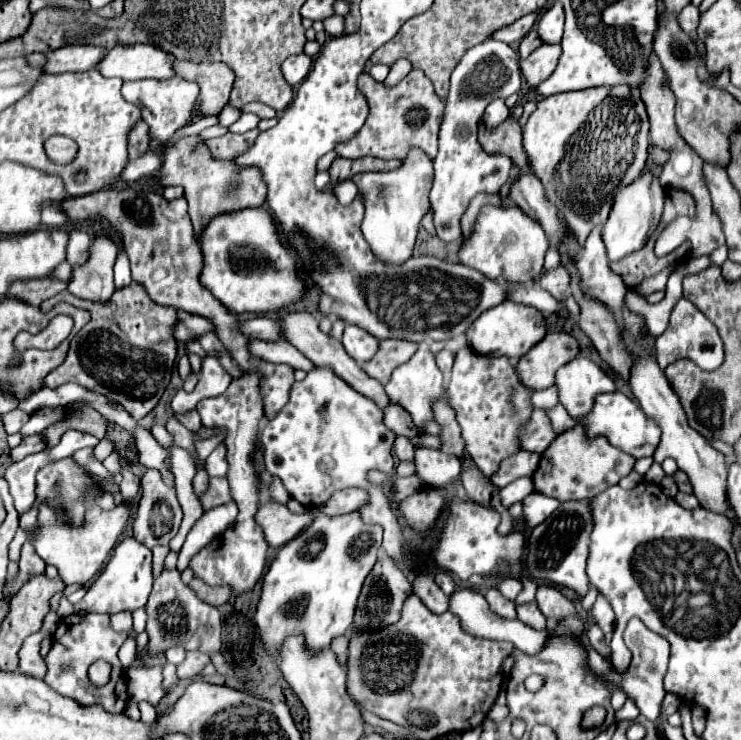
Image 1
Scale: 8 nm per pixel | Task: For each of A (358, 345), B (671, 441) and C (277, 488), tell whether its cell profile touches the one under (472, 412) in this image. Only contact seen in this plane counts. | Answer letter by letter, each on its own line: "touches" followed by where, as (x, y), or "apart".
A: apart
B: apart
C: apart

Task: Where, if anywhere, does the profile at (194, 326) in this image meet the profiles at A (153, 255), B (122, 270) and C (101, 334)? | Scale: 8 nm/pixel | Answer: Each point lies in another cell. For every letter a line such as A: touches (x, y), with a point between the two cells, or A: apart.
A: touches (198, 315)
B: apart
C: touches (172, 327)

